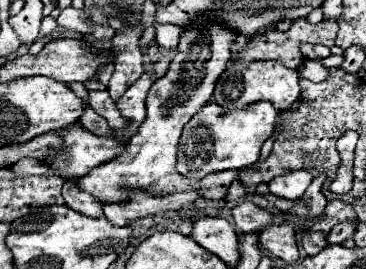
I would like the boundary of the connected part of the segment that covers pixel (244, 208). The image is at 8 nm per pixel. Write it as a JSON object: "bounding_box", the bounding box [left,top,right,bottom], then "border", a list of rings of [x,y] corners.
{"bounding_box":[230,201,272,231],"border":[[[242,201],[230,209],[230,217],[238,231],[256,231],[272,225],[270,213],[266,209],[256,207],[252,201]]]}

